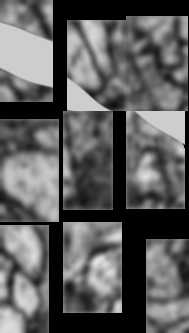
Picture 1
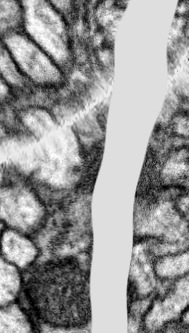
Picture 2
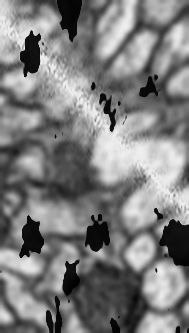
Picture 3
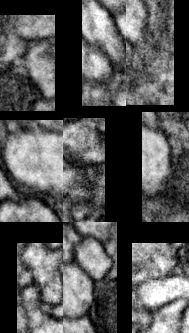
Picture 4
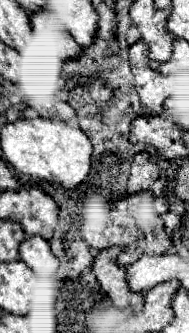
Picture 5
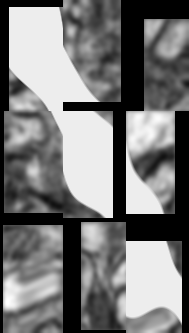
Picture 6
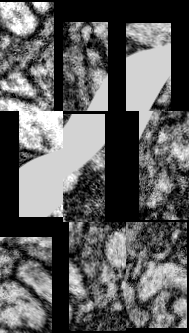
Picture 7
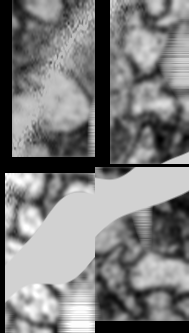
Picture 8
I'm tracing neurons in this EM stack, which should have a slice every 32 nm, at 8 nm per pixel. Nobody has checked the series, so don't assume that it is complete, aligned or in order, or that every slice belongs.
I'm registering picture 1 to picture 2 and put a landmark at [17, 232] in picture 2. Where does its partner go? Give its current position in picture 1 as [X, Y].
[26, 273]

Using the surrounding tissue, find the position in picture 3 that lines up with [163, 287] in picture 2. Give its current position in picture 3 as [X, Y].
[35, 286]

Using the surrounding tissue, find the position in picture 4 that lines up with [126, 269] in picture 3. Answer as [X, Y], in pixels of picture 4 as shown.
[108, 277]

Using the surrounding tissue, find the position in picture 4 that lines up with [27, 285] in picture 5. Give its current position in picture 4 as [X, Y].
[80, 285]

